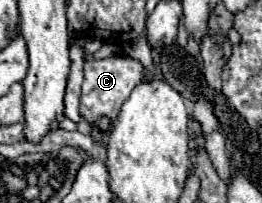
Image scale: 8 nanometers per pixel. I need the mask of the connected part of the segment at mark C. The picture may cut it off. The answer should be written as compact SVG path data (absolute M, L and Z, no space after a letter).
M115 55L107 59L87 59L85 61L85 79L83 79L83 93L81 93L81 117L87 123L95 123L101 117L115 121L119 115L121 105L127 101L135 85L139 85L145 77L145 67L137 59L129 55Z

